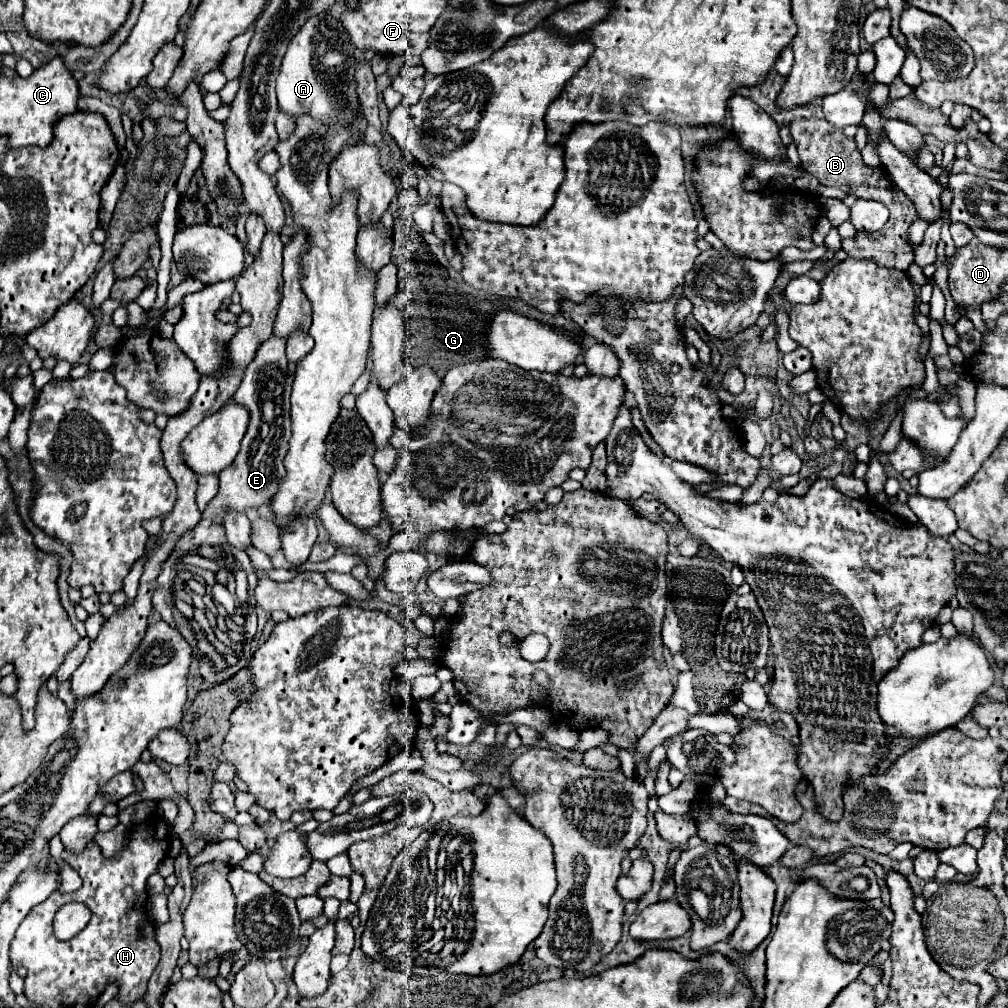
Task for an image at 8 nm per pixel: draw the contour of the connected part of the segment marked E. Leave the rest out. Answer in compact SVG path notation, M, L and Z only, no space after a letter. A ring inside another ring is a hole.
M270 336L258 348L234 396L238 404L248 406L252 416L250 416L248 434L242 440L242 448L236 460L220 472L220 490L204 510L204 518L210 520L212 524L224 524L224 516L230 510L246 514L246 510L250 508L258 510L260 506L268 506L272 496L278 492L280 482L286 476L284 456L288 452L288 442L292 438L288 400L290 400L294 376L288 372L288 360L284 348L286 348L286 340Z

